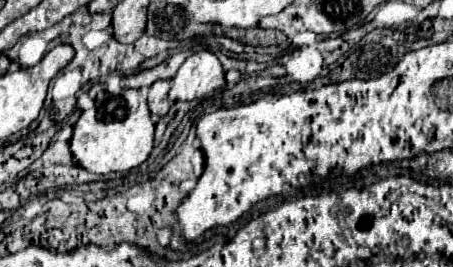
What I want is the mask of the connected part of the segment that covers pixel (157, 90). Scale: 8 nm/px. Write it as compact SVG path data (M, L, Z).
M157 80L155 84L149 86L147 106L149 106L149 112L151 112L155 118L161 118L161 116L165 116L165 114L169 112L167 92L169 92L169 80Z

